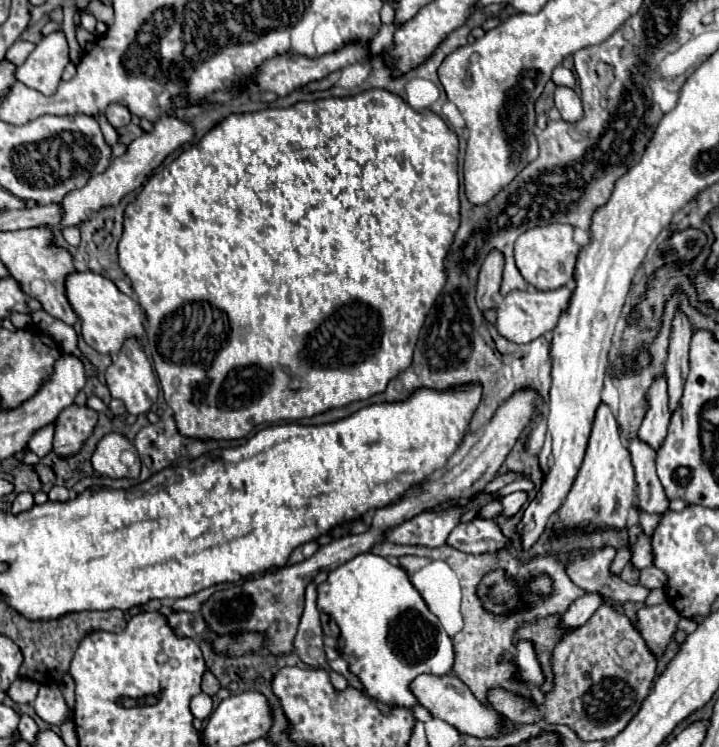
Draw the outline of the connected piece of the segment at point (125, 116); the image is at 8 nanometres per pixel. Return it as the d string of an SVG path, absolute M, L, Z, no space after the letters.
M111 103L107 109L105 109L105 115L109 119L109 123L119 129L119 127L125 127L131 123L131 113L127 107L121 107L119 103Z

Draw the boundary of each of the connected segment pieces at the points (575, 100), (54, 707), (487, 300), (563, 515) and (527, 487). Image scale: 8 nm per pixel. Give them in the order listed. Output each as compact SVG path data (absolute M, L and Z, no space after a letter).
M557 87L555 91L555 107L559 109L563 121L577 123L583 119L583 105L577 93L569 87Z
M41 685L33 707L37 715L51 725L61 725L63 719L69 715L61 689L57 685Z
M489 251L489 255L485 257L481 265L479 283L477 283L477 305L481 307L481 311L487 311L493 307L491 295L499 293L503 265L505 265L505 259L501 251Z
M601 403L595 413L595 421L593 421L583 465L579 469L579 475L577 475L567 499L563 501L561 509L557 511L559 521L555 523L555 529L559 533L567 531L571 527L623 529L627 525L629 511L637 497L635 489L637 489L637 483L635 483L635 475L633 475L633 465L629 459L629 451L621 441L619 423L613 415L613 411L609 409L609 405Z
M526 478L515 480L509 484L507 484L505 487L497 491L494 495L494 499L496 501L501 501L505 495L508 495L509 493L513 493L515 491L526 491L529 492L534 488L533 483Z

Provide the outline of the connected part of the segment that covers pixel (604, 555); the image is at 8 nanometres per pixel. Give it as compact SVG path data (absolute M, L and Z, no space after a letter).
M603 547L599 551L591 551L587 555L573 557L571 561L567 561L565 571L567 571L569 579L585 591L597 591L597 593L603 593L609 599L617 599L621 603L645 601L649 595L647 587L643 587L643 585L631 587L609 571L613 557L615 557L615 549Z

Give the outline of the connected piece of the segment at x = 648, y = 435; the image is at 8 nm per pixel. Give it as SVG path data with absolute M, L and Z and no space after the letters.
M657 375L647 391L647 413L639 427L639 439L649 443L653 449L659 449L667 435L669 425L669 395L665 375Z

